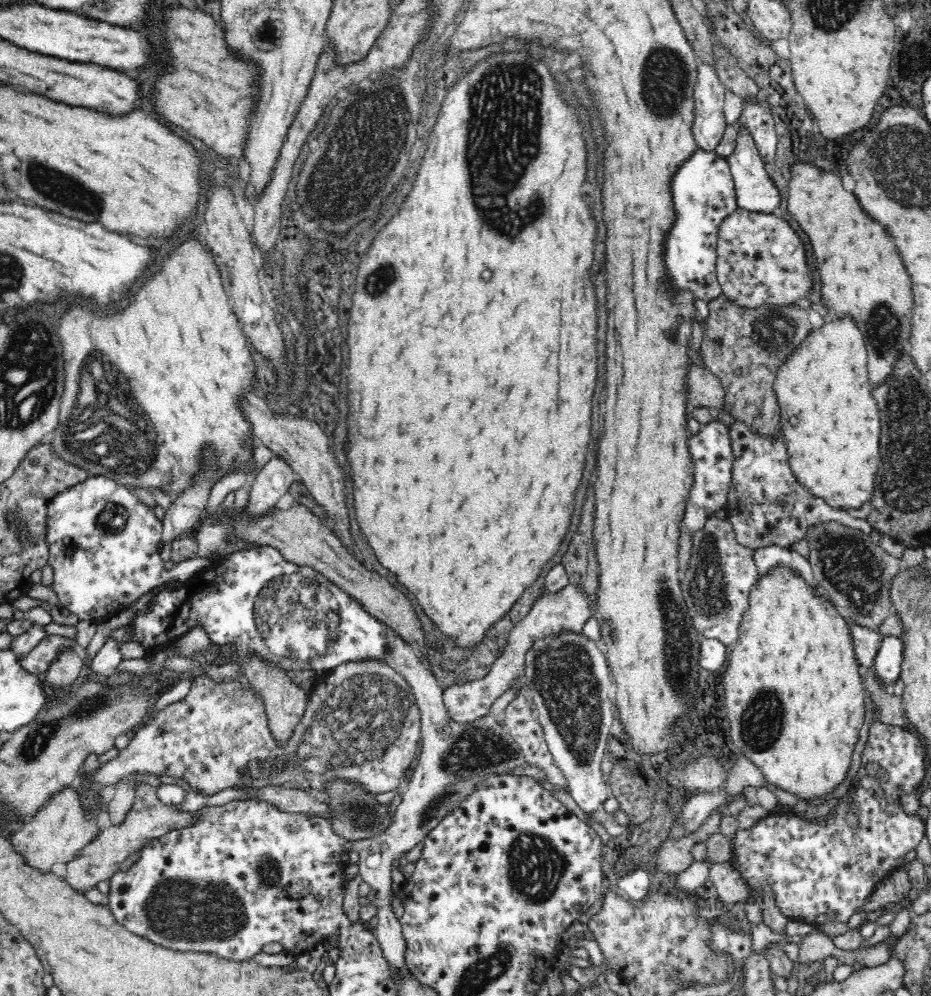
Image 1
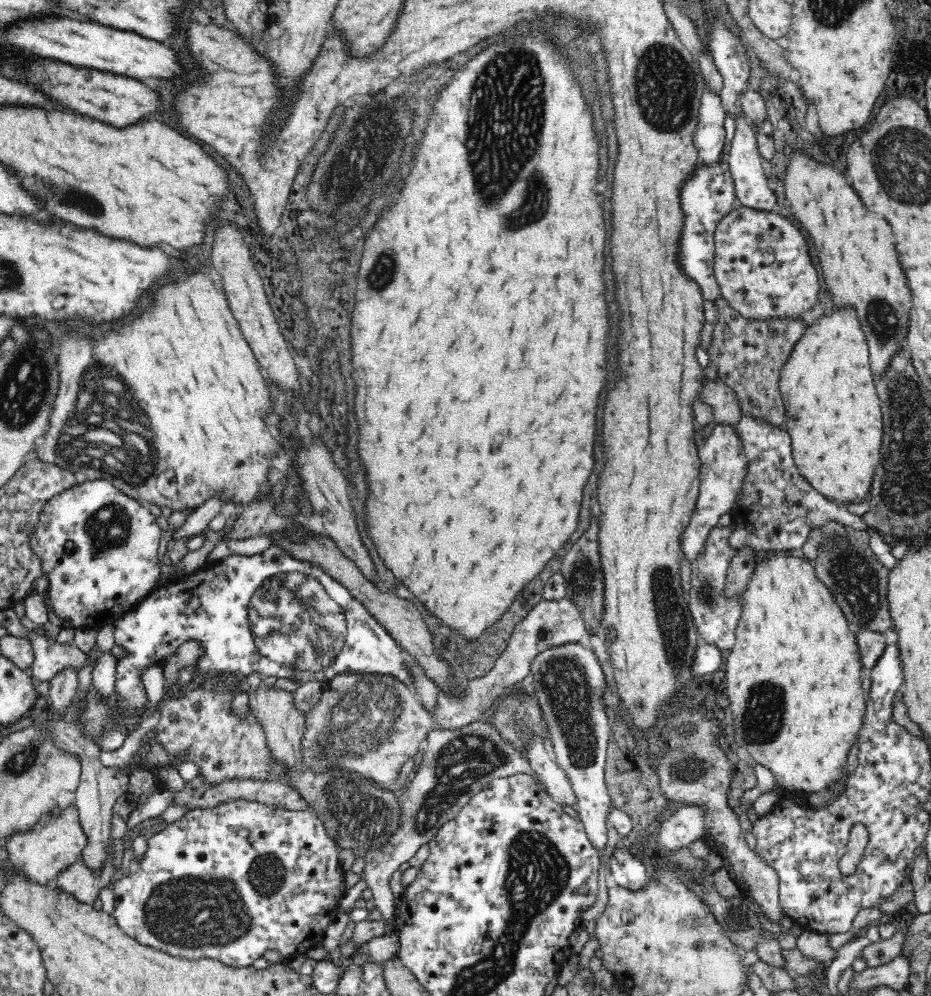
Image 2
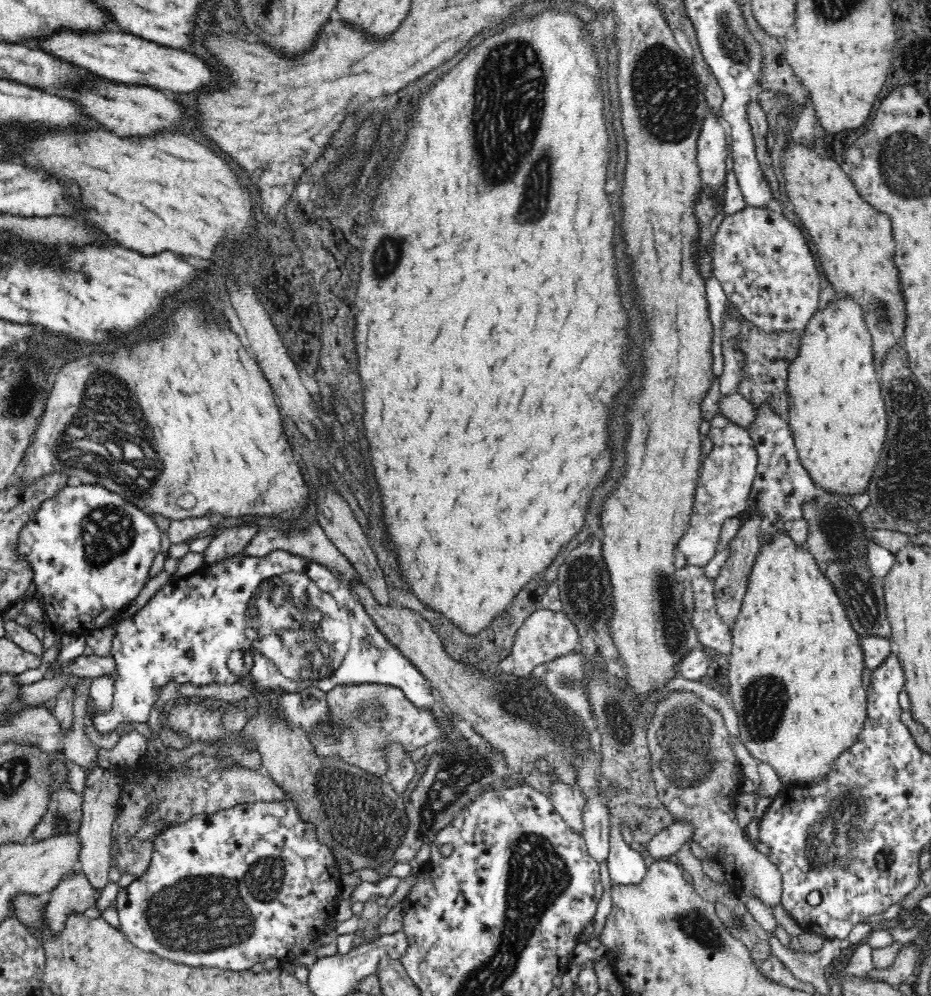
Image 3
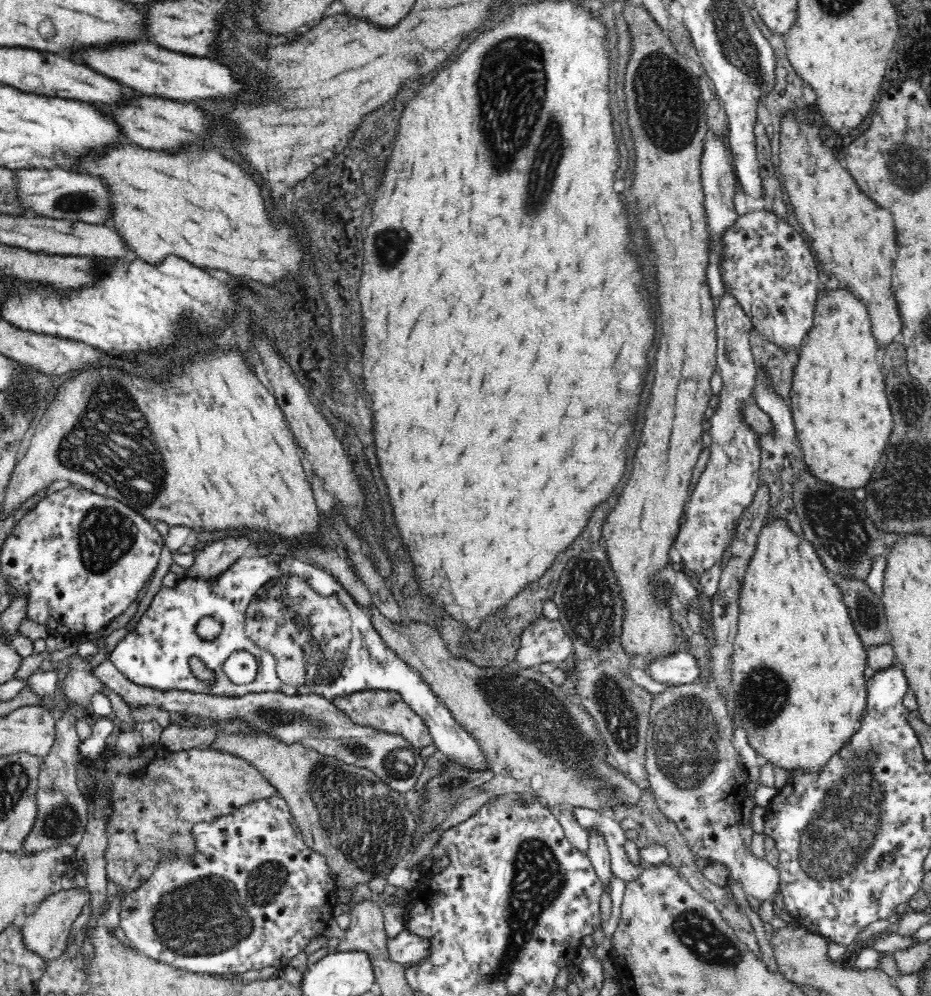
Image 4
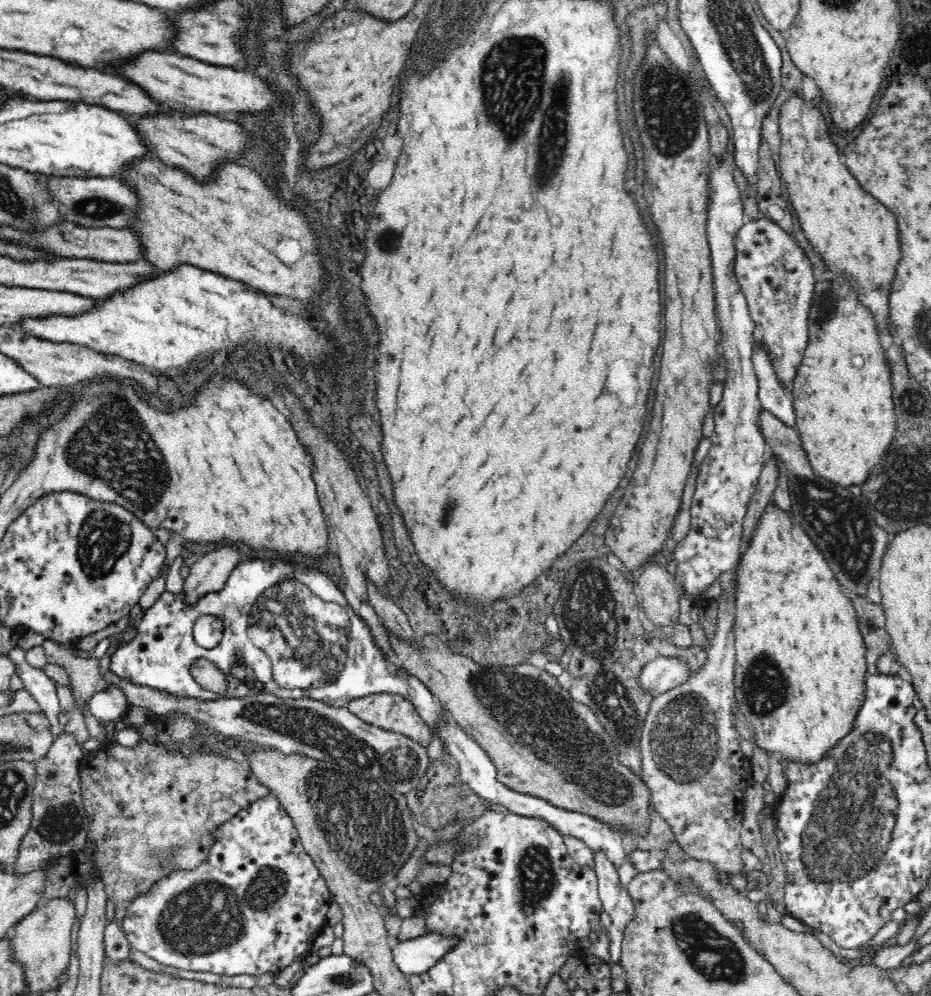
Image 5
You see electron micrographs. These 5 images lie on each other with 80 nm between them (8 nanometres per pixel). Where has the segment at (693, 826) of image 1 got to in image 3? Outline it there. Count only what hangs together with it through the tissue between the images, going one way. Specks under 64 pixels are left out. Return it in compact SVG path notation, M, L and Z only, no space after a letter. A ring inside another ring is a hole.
M675 821L667 829L660 831L646 844L650 856L657 861L671 860L682 842L692 838L692 825L690 823L678 823Z

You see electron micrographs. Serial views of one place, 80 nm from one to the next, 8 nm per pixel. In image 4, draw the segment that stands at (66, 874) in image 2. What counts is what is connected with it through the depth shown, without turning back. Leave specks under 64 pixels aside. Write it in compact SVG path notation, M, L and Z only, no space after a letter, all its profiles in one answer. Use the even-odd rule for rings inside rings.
M57 888L38 904L36 910L26 916L22 927L20 927L22 943L28 951L42 957L44 968L47 967L49 962L58 960L65 954L72 924L82 912L82 908L84 908L84 904L88 903L88 900L90 900L90 893L87 890L62 890Z

